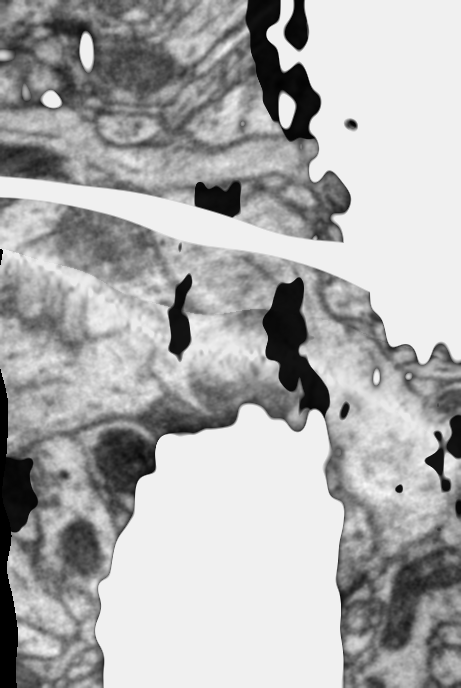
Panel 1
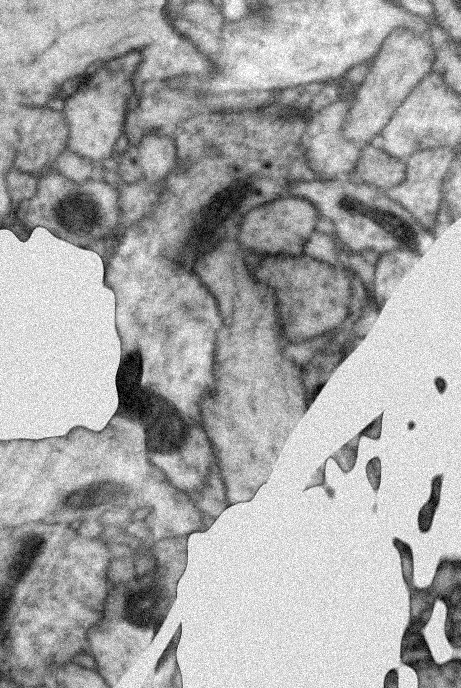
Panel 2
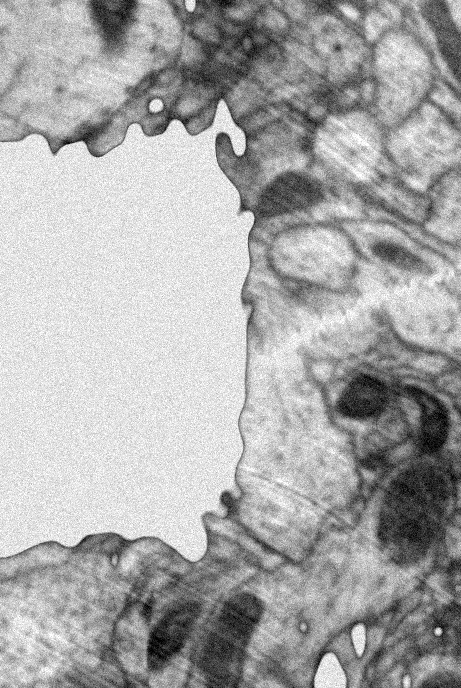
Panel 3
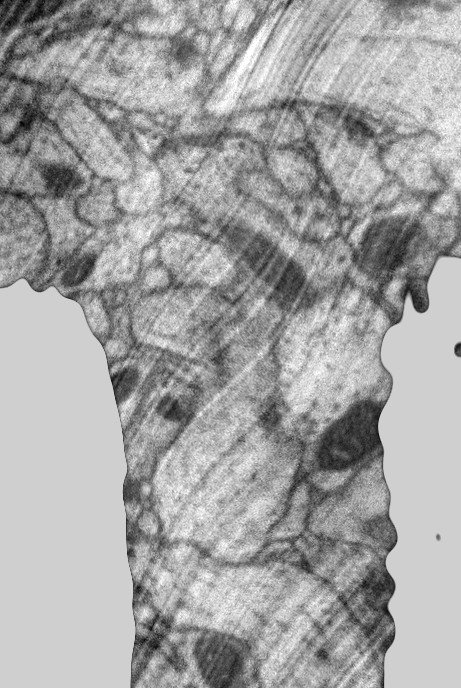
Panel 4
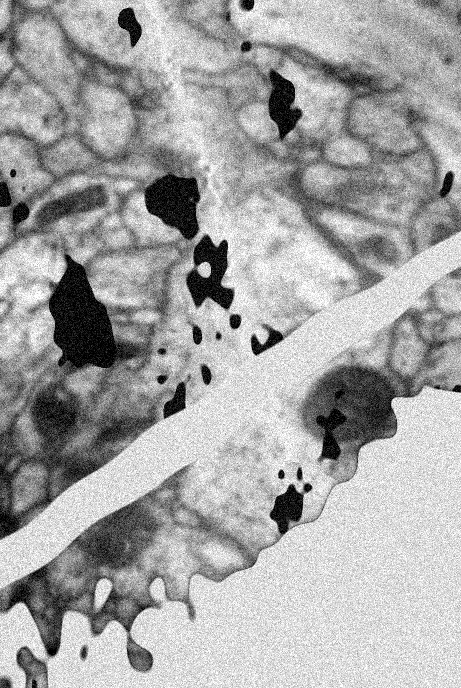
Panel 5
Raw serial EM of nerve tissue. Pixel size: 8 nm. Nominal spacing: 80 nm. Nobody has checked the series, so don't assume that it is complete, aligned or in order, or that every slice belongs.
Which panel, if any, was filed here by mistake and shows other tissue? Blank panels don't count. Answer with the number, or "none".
1

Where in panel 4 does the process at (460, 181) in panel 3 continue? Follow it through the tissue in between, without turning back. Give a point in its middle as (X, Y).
(65, 234)

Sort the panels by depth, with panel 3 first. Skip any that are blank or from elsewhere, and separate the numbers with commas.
3, 5, 2, 4

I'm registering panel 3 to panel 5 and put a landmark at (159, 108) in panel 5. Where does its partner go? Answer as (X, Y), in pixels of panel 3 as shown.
(286, 139)

